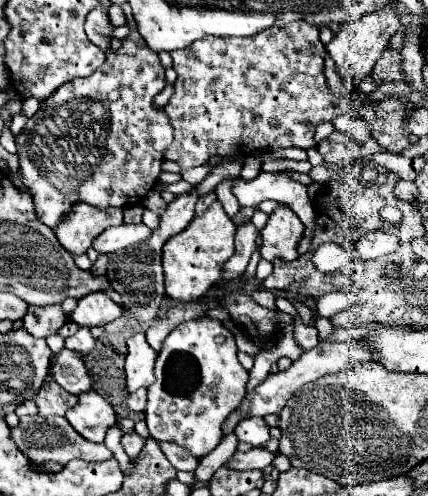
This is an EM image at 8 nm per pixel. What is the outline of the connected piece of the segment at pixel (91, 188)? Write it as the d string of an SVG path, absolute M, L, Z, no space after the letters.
M128 36L120 52L106 52L106 62L86 78L66 82L42 100L38 112L16 136L20 156L20 180L32 190L38 218L54 228L74 202L86 202L96 208L126 206L146 198L160 176L164 150L174 140L174 128L164 110L154 106L154 96L166 86L164 66L154 50L140 36Z

